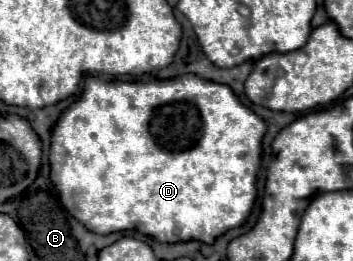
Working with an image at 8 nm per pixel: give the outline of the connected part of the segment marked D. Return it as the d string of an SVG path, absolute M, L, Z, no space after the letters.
M179 75L173 79L157 79L149 83L141 81L105 81L101 77L87 77L85 87L81 97L67 107L51 135L51 153L49 153L49 163L51 163L51 181L59 191L59 199L63 207L79 219L89 231L93 233L115 233L115 231L127 231L135 229L143 235L151 235L161 243L179 243L179 241L203 241L203 243L213 243L219 235L223 235L227 229L233 229L241 225L255 203L255 177L257 169L261 163L261 141L265 135L265 123L261 117L257 117L249 107L245 107L237 95L221 83L205 81L199 79L197 75Z

